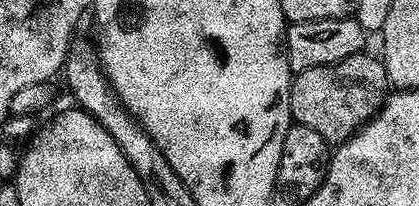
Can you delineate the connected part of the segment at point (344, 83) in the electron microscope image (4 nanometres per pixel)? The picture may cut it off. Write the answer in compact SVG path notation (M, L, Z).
M360 54L341 58L341 62L333 62L329 66L313 66L304 72L294 73L291 82L291 118L296 124L309 126L309 130L317 130L328 145L338 146L354 136L368 120L375 119L379 109L387 103L389 81L387 68L378 55Z

